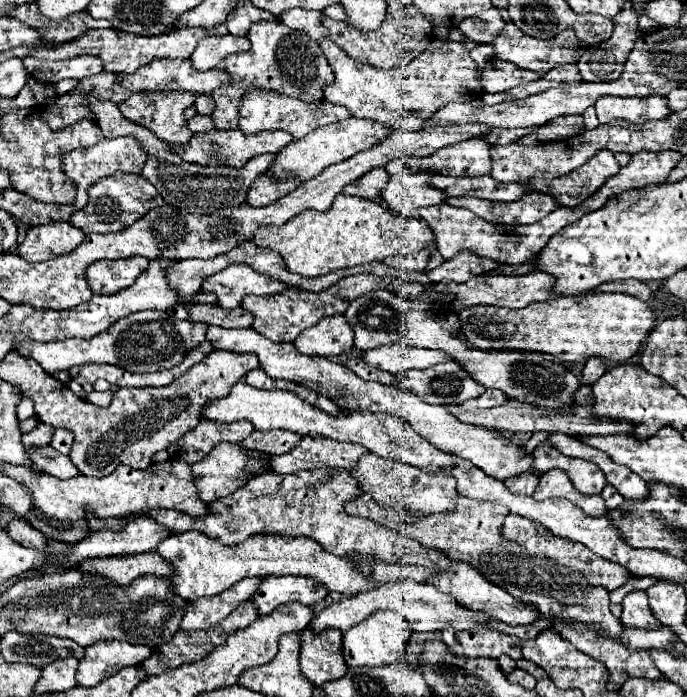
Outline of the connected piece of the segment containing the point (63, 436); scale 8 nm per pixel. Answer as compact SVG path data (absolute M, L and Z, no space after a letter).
M58 428L53 434L53 442L51 442L51 446L53 446L57 452L61 452L61 454L69 454L73 440L74 435L71 431Z

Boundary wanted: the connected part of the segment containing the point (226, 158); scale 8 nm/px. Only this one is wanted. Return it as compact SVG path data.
M213 128L211 132L193 134L185 146L183 144L169 144L169 150L173 154L179 154L185 162L193 162L193 164L201 164L201 166L243 168L251 158L255 158L259 154L277 154L291 140L293 140L293 136L289 136L289 132L281 132L281 130L261 132L257 136L245 136L241 130L217 130L217 128Z

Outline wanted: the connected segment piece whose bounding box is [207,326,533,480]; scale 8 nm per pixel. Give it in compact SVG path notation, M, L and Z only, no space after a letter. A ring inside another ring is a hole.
M209 326L207 340L213 344L215 350L257 354L259 362L261 362L261 368L273 380L281 378L281 380L291 380L291 382L297 382L297 384L305 384L307 388L317 390L319 394L333 400L343 410L389 412L397 418L403 418L415 428L417 434L421 434L425 440L433 442L443 452L469 460L471 464L485 470L489 476L493 476L497 480L507 480L509 476L517 476L521 472L531 470L533 456L525 456L523 448L515 446L503 434L499 434L495 430L487 430L483 426L463 424L445 406L431 406L431 404L423 402L421 398L413 396L409 390L401 390L399 386L385 386L385 384L379 384L379 382L367 382L367 380L361 380L347 366L335 364L335 362L331 362L327 358L321 358L321 356L299 354L291 342L271 342L269 338L253 332L253 328L227 330L227 328L219 328L219 326Z

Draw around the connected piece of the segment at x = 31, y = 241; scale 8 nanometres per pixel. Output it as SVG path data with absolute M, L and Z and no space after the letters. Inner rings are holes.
M69 222L33 226L29 228L25 240L19 244L17 254L27 262L51 260L55 256L69 254L83 240L85 234L79 228L73 228Z

